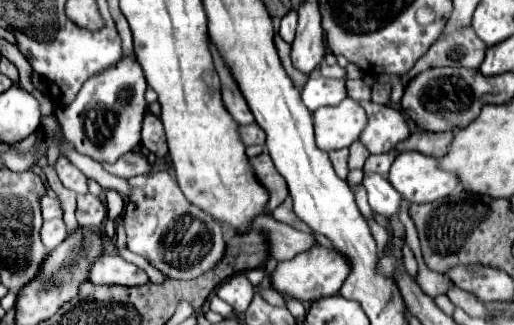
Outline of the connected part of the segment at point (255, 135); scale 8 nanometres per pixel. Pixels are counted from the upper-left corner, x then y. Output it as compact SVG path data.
M242 125L238 131L240 131L240 139L244 141L246 147L248 147L248 145L264 145L266 135L264 135L264 131L260 129L260 125L258 125L258 127L252 127L252 129L246 129L246 127Z

